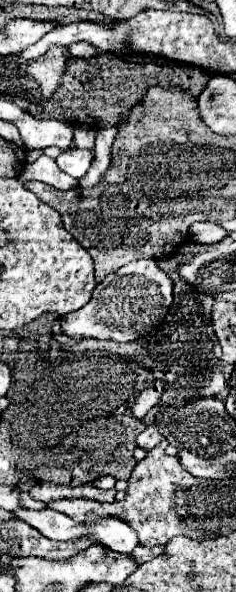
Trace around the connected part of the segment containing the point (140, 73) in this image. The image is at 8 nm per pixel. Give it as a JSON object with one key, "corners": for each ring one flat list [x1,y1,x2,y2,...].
{"corners":[[99,53,91,59,69,59,67,73,63,75,63,85,57,89,55,97,51,97,51,101,45,105,33,107,29,113,37,119,59,119,59,121,75,119,73,123,85,123,95,129,107,129,107,127,117,127,121,123,121,115,129,107,133,107,139,101,139,97,143,97,143,93,147,93,147,89,153,85,171,87,171,83,173,83,174,86,184,87,189,93,193,93,193,97,199,97,199,93,205,89,207,81,209,81,209,75,197,67,159,67,155,63,129,65,121,57,115,57,113,53]]}

